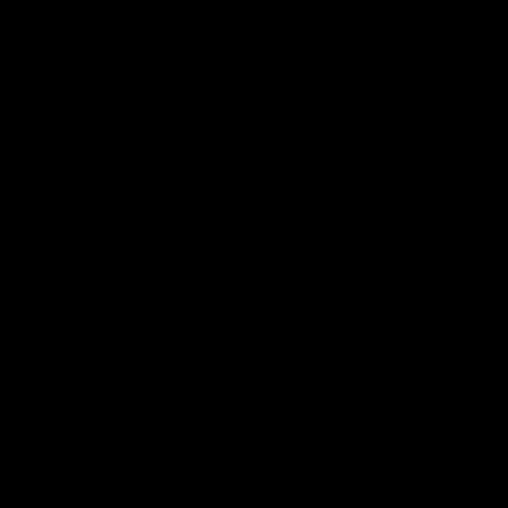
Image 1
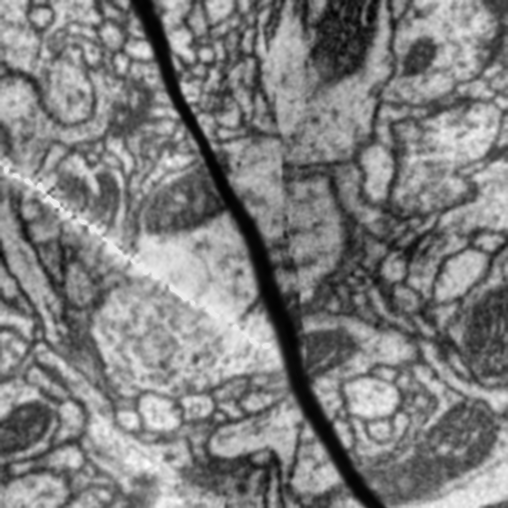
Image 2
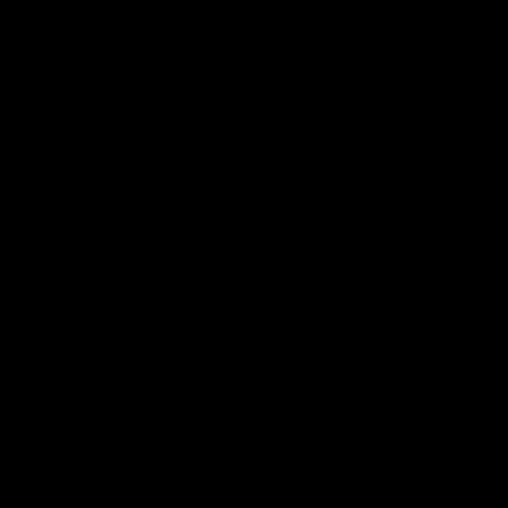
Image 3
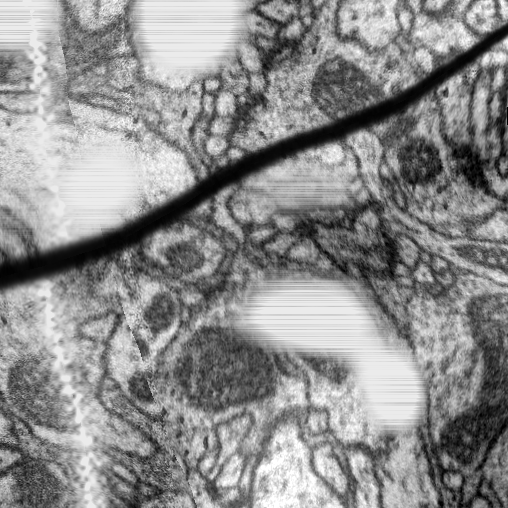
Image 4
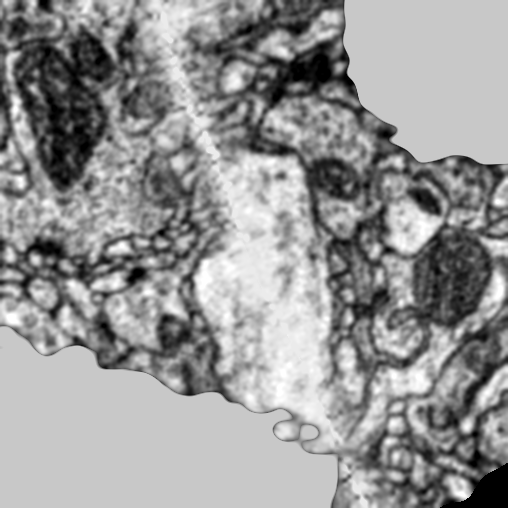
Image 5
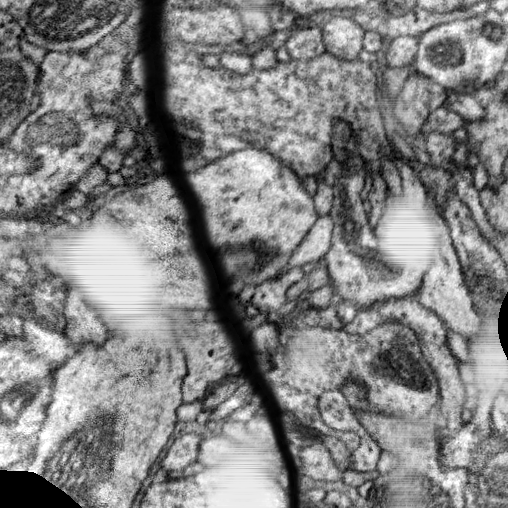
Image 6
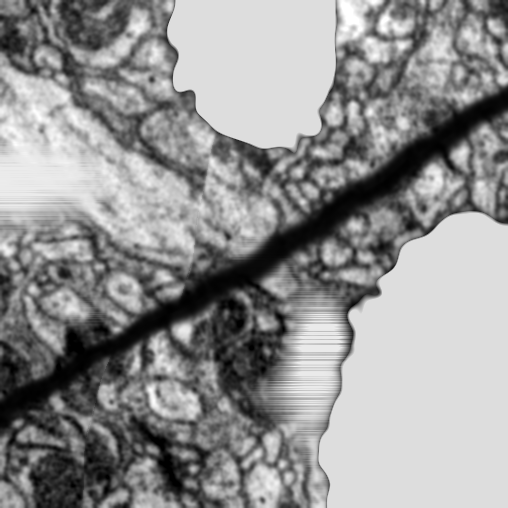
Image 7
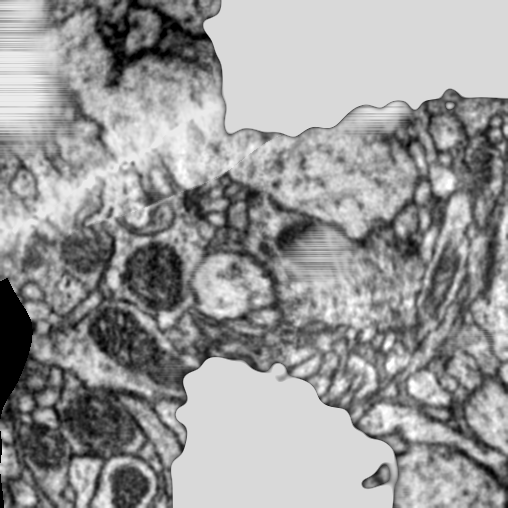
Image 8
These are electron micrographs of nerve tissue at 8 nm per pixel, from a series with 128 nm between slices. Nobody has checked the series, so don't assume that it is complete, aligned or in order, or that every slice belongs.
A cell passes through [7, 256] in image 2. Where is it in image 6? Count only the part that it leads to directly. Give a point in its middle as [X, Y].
[444, 290]

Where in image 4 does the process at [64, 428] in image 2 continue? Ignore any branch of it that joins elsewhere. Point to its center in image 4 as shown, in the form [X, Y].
[220, 363]

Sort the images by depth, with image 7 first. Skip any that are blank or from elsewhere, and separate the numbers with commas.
7, 4, 5, 8, 6, 2

